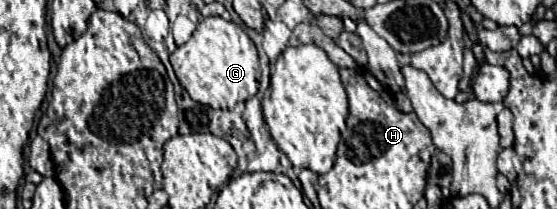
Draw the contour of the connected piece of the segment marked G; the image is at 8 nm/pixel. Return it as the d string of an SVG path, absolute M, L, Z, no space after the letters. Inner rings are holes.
M205 17L191 39L171 53L171 65L191 99L213 109L232 110L237 103L251 99L259 87L259 57L253 41L239 25L221 17Z

